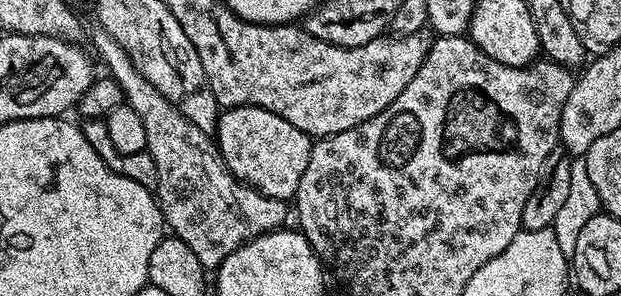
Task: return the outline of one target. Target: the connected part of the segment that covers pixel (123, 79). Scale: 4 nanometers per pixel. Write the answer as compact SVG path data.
M102 27L95 30L91 40L108 68L108 75L118 82L126 105L144 122L146 151L153 156L157 168L156 201L174 237L192 249L204 269L215 270L237 248L280 229L286 223L286 203L282 199L267 198L233 177L219 154L216 141L161 96L157 88L137 72L128 53Z

